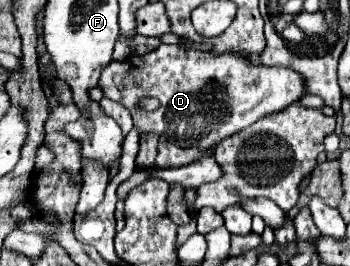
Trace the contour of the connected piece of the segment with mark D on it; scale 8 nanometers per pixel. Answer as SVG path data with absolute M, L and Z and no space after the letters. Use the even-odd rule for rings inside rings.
M160 44L144 56L130 54L122 62L112 60L104 68L98 88L106 98L130 110L140 134L156 132L160 136L156 166L178 168L200 160L222 138L244 130L258 118L298 102L304 94L304 78L288 68L252 66L236 54L216 56ZM142 98L158 98L160 106L148 112L140 108Z

